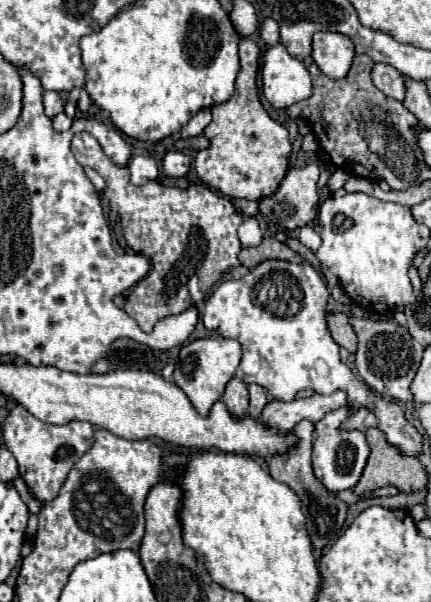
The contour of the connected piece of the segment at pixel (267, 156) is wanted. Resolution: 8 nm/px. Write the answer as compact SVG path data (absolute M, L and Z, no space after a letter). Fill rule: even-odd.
M243 37L239 45L241 73L235 81L235 93L225 105L215 105L211 109L213 119L205 127L205 137L211 145L207 149L201 149L195 157L195 171L201 181L219 189L227 197L239 197L249 201L259 201L275 193L289 169L291 153L291 139L287 127L273 121L259 101L259 55L259 45L249 37Z

